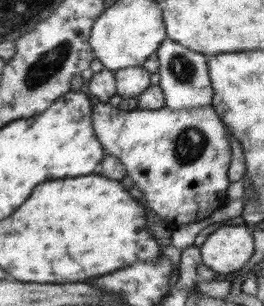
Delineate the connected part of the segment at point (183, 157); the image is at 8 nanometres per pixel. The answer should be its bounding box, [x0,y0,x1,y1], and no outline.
[91,101,233,228]

